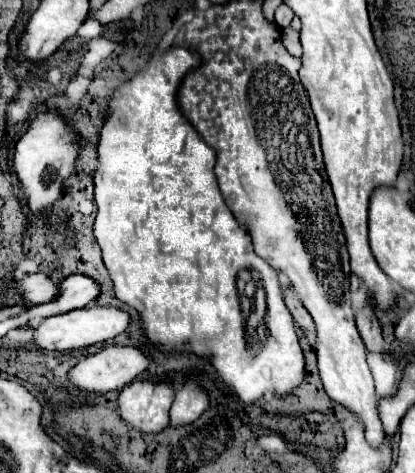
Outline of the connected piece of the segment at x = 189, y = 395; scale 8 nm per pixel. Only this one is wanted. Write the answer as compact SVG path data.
M188 378L184 386L178 388L172 410L170 424L182 426L194 422L208 408L208 392L198 384L196 378Z

